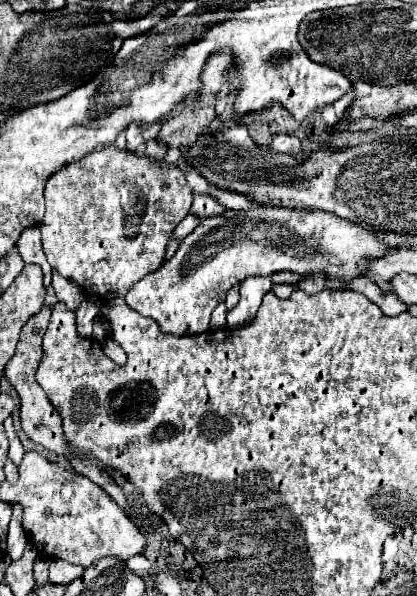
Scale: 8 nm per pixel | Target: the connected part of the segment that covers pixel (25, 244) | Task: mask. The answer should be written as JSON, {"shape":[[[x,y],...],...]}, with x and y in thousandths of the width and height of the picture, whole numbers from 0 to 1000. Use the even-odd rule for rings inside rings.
{"shape":[[[84,378],[58,384],[38,413],[62,443],[91,443],[98,448],[106,482],[118,482],[122,478],[125,453],[101,418],[94,381]]]}

